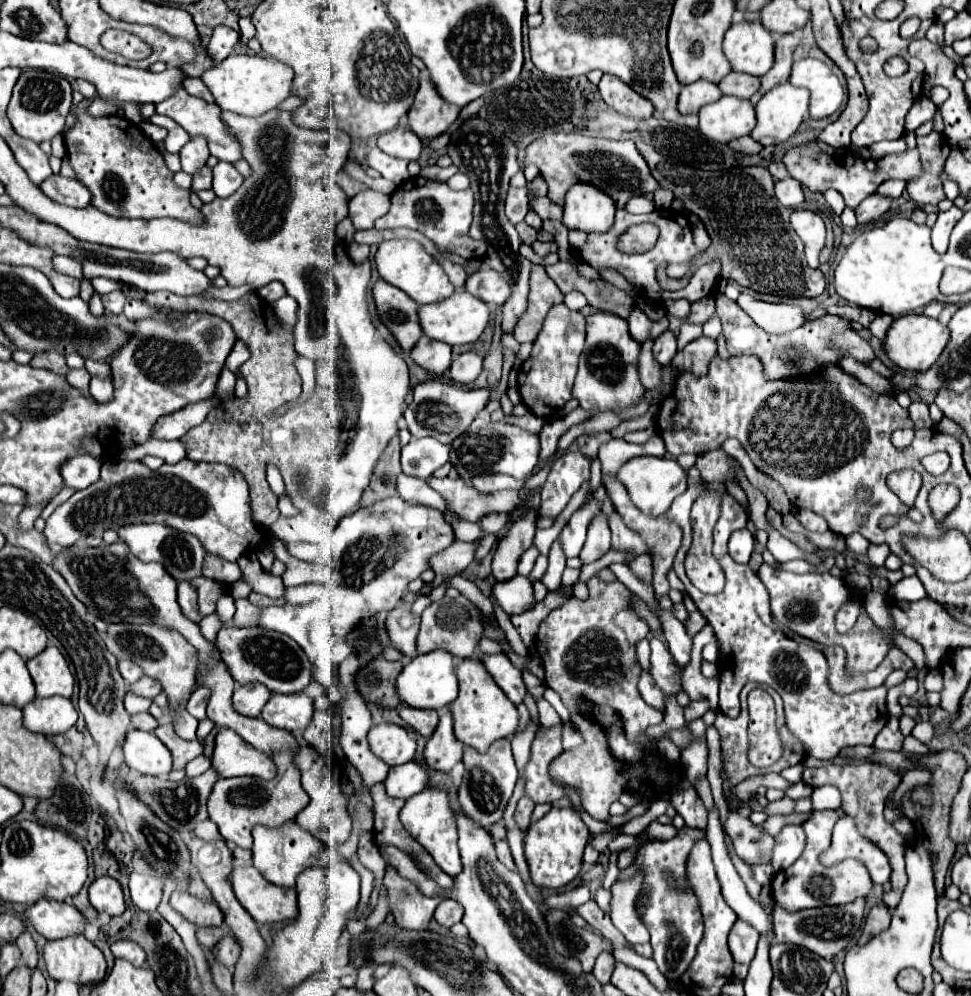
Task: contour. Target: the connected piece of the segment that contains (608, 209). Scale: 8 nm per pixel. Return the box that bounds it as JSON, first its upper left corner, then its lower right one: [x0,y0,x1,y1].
[563,183,615,233]

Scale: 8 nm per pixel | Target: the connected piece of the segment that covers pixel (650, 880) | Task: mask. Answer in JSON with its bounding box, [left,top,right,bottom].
[617,827,705,979]

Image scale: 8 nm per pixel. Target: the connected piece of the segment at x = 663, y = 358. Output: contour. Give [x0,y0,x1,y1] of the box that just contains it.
[653,329,677,365]

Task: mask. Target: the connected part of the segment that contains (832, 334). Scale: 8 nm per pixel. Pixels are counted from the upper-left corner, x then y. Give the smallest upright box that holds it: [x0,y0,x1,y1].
[717,297,873,379]

